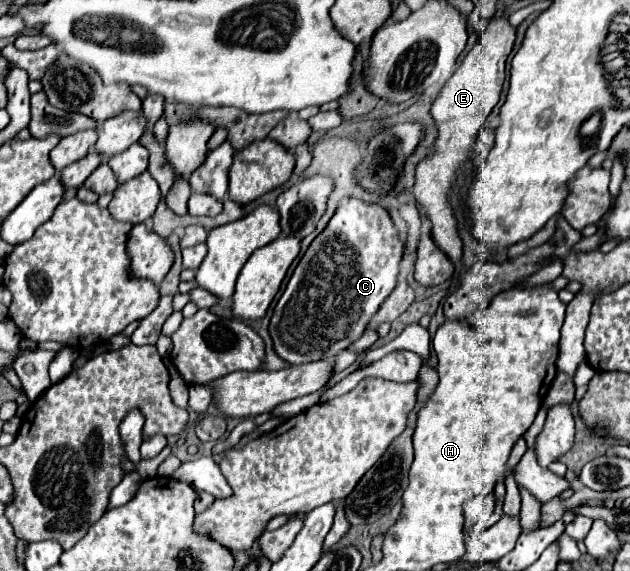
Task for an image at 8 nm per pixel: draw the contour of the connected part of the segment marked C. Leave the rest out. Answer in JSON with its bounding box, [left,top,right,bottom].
[268,198,404,366]

